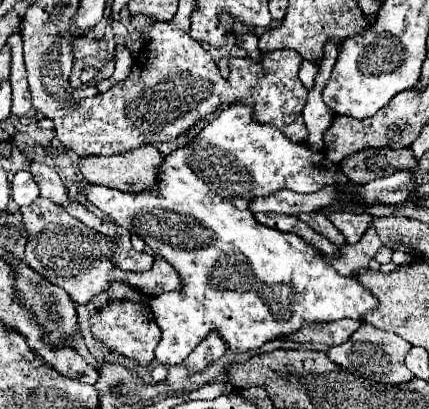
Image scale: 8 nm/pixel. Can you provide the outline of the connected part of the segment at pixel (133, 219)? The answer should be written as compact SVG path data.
M232 104L228 108L224 108L208 126L204 126L204 130L184 148L172 152L166 156L166 162L160 166L160 178L158 178L158 184L156 188L152 190L146 190L142 194L126 194L126 192L120 192L120 190L114 190L114 188L104 188L104 186L86 186L86 192L88 192L88 198L94 206L98 206L102 212L106 212L108 216L114 218L116 224L124 226L126 230L132 230L136 232L138 236L142 238L148 238L148 236L154 236L154 238L160 238L160 240L144 240L148 246L152 246L154 254L160 254L162 258L166 258L174 268L176 272L182 276L184 280L184 288L178 290L178 292L168 292L168 294L160 294L156 298L150 298L150 308L154 312L154 318L156 318L156 324L160 326L162 330L162 340L156 348L156 360L160 364L166 364L166 366L176 366L180 364L182 360L186 360L186 356L200 344L202 338L208 336L210 330L216 330L220 334L220 338L234 350L234 352L244 352L244 350L250 350L250 348L260 348L266 340L274 340L274 338L282 338L282 336L290 336L294 332L298 332L304 324L328 324L328 322L334 322L334 320L340 320L340 318L356 318L360 320L364 312L376 308L376 298L364 290L356 280L352 278L344 278L340 276L324 258L318 250L314 250L312 246L308 246L300 236L296 234L286 234L286 232L272 232L272 228L266 228L262 224L258 224L254 220L254 214L248 210L248 202L256 196L268 196L280 188L288 188L288 190L294 190L294 192L302 192L302 194L308 194L308 192L316 192L316 190L322 190L324 186L340 186L348 182L348 178L344 176L344 172L340 170L340 166L332 160L328 160L328 156L324 156L322 152L316 152L311 150L308 146L302 146L302 144L294 144L290 142L280 130L272 128L272 126L262 126L258 122L252 120L252 108L244 106L244 104Z

